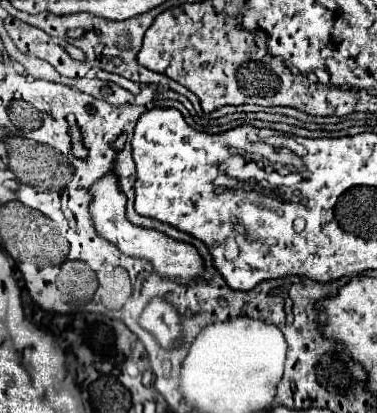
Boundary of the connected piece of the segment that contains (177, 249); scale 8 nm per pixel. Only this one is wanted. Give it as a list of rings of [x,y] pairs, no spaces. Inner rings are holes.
[[[109,170],[105,176],[95,180],[91,184],[91,188],[89,188],[89,196],[91,196],[91,200],[89,200],[89,214],[93,218],[97,234],[103,240],[111,242],[119,252],[123,252],[125,256],[149,260],[153,264],[155,272],[161,278],[167,278],[167,280],[177,280],[181,284],[191,284],[193,280],[201,280],[203,278],[203,272],[205,272],[203,258],[201,258],[201,254],[197,252],[197,248],[193,244],[173,240],[173,238],[169,238],[167,234],[163,234],[159,230],[141,228],[141,226],[135,226],[135,224],[131,224],[127,220],[127,216],[125,216],[127,198],[121,192],[121,186],[117,184],[115,170]]]

